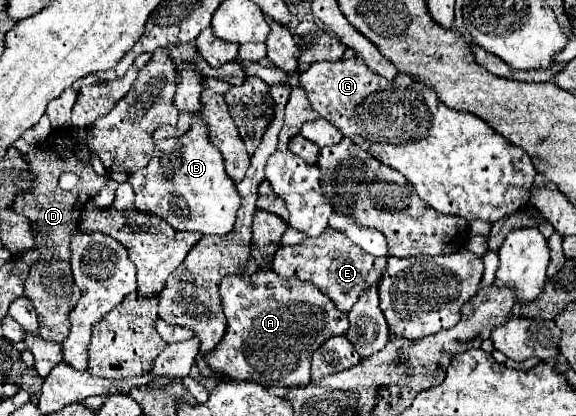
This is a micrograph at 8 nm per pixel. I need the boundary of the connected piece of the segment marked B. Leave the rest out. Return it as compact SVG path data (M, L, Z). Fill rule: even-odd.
M193 66L181 70L179 76L181 82L177 84L174 104L180 112L191 113L193 128L179 138L157 141L153 156L145 168L129 176L135 190L135 206L141 212L157 214L175 230L225 236L235 226L241 196L237 194L235 182L225 174L221 152L209 142L209 130L199 114L203 76L199 76Z

